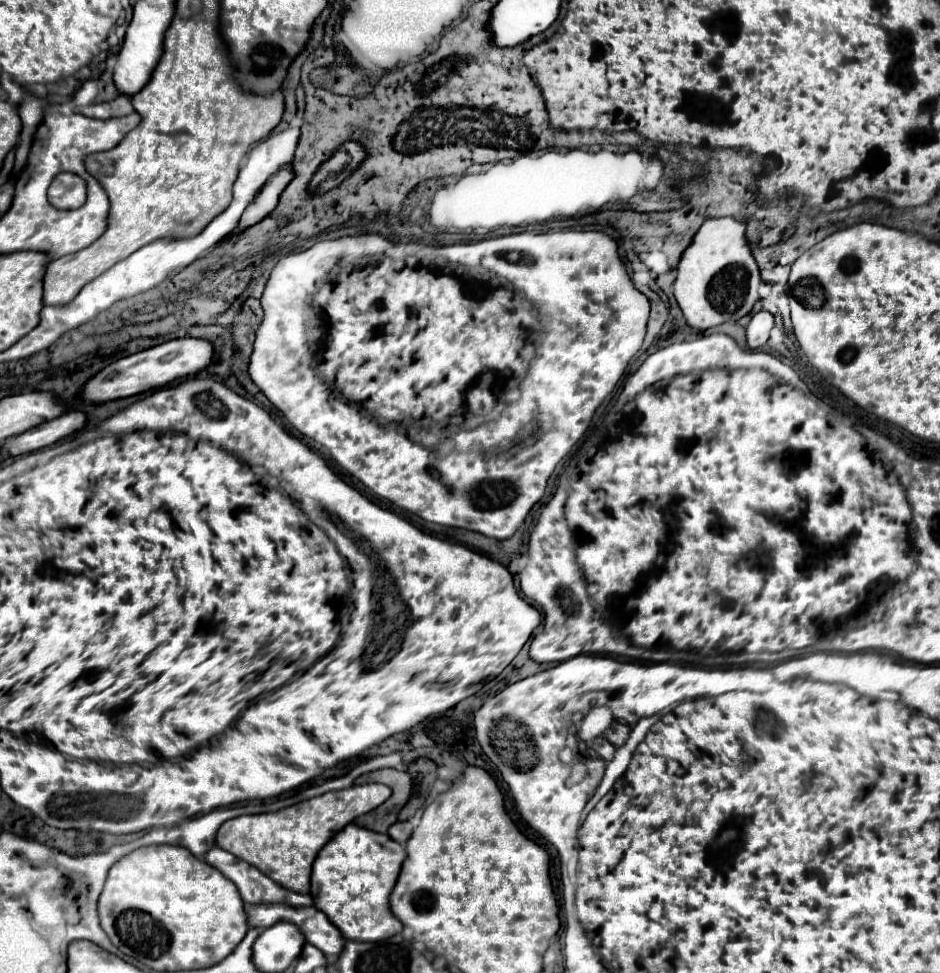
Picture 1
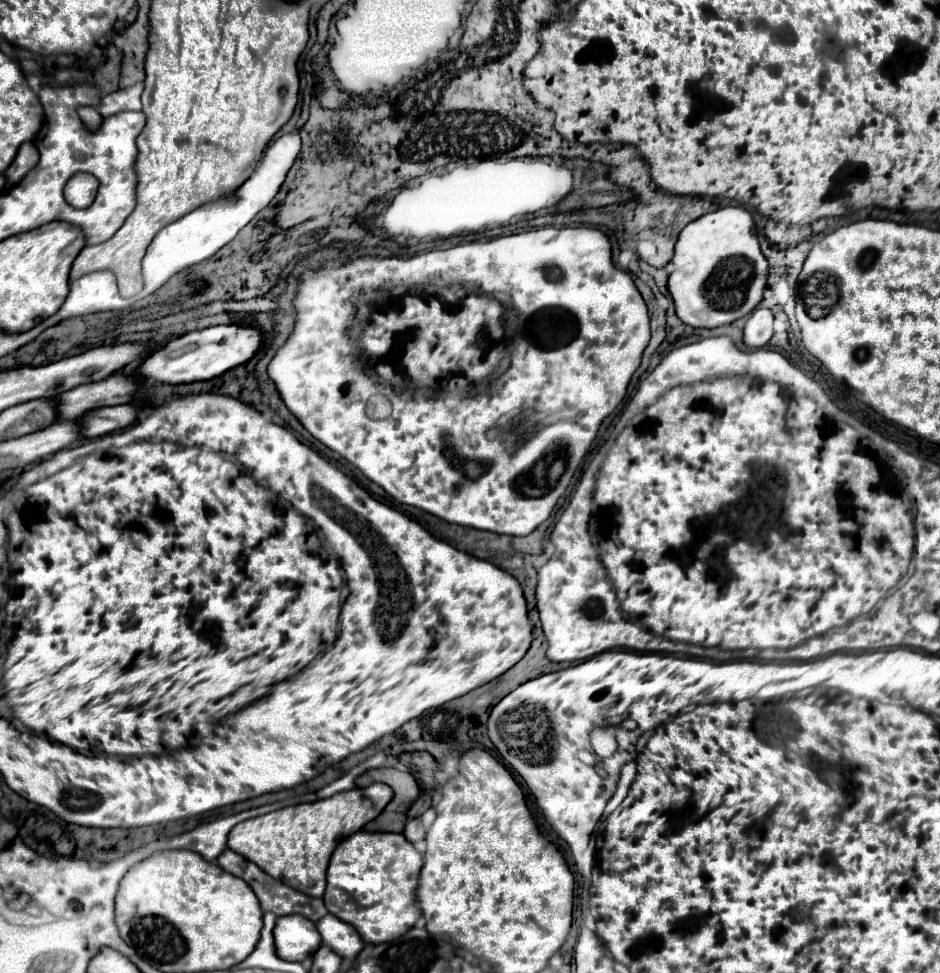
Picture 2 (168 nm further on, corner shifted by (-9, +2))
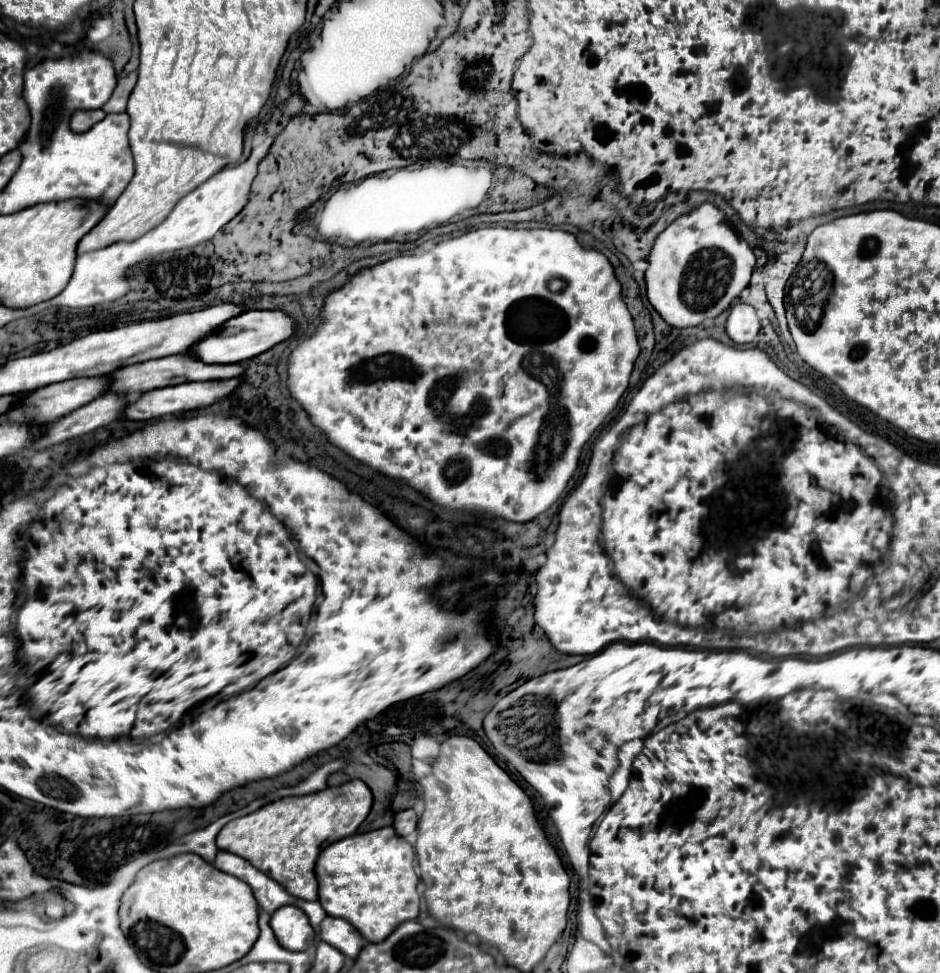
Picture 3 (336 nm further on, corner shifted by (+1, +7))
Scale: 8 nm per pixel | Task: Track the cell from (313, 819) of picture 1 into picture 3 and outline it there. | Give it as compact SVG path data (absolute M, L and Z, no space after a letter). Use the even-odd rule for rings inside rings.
M360 779L348 781L340 787L326 787L318 793L310 793L310 795L302 795L302 797L284 797L284 799L272 801L272 803L260 807L258 811L254 811L246 817L234 819L228 825L224 825L222 831L218 833L218 849L230 851L230 853L250 861L256 869L260 869L262 873L266 873L268 877L278 881L296 899L316 901L318 899L318 881L316 881L316 873L314 873L314 863L318 859L322 843L326 847L334 841L340 841L342 837L354 835L356 829L360 827L360 823L368 817L370 807L372 807L372 793L366 787L366 783L362 783Z

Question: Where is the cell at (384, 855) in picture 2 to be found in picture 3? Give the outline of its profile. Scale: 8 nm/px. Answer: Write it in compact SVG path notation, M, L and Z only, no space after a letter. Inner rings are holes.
M394 827L356 833L328 845L316 861L324 911L350 921L370 943L380 943L400 923L418 917L418 875L414 873L412 861L412 845L396 835Z

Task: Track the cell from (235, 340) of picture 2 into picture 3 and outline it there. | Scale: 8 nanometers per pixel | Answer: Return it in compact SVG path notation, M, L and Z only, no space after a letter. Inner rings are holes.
M246 311L228 323L224 323L214 335L202 339L202 343L196 343L192 351L204 361L204 363L240 363L254 355L260 355L274 345L290 339L296 331L296 321L286 311Z

